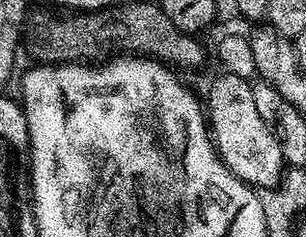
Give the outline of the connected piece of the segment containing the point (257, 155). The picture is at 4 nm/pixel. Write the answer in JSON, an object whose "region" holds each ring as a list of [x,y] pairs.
{"region":[[[225,72],[218,74],[208,90],[208,102],[206,98],[206,121],[217,154],[228,165],[230,172],[234,172],[236,178],[241,178],[249,186],[253,188],[279,186],[286,170],[286,163],[279,140],[266,124],[266,120],[258,116],[252,82],[242,76]]]}

